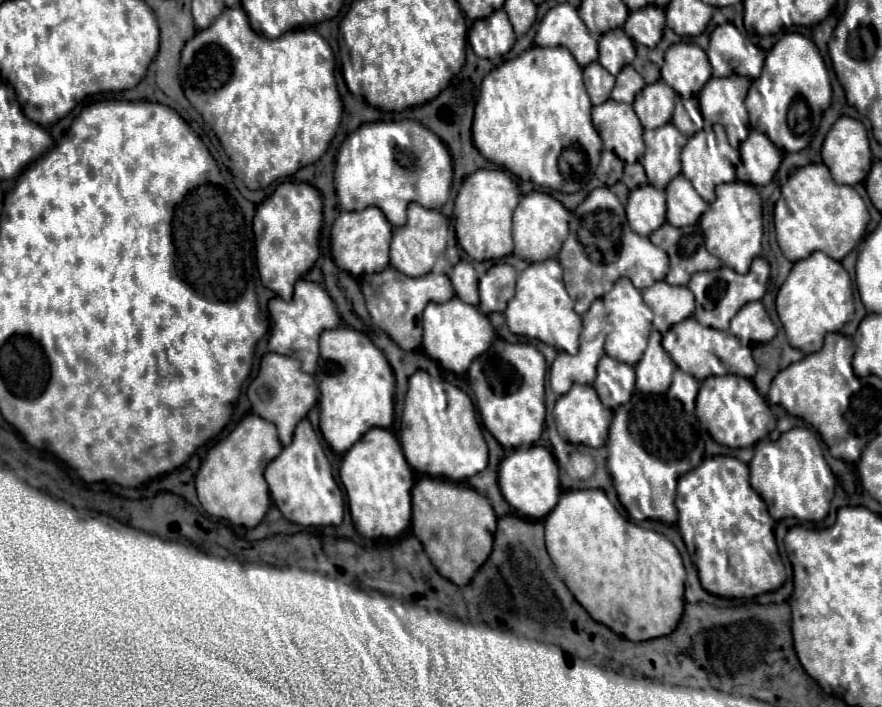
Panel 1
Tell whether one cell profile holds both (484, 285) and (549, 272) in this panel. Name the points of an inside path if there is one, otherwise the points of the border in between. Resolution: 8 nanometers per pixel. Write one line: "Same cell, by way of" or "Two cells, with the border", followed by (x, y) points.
Two cells, with the border (504, 313), (504, 311), (507, 309), (507, 304), (513, 299), (513, 296), (516, 294), (516, 281), (518, 278), (518, 273)

